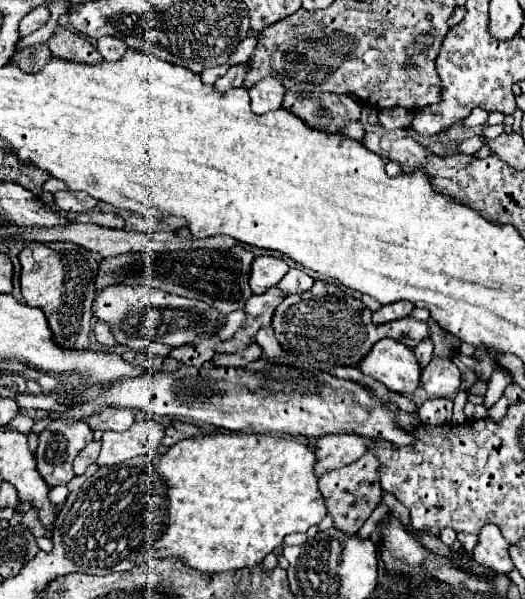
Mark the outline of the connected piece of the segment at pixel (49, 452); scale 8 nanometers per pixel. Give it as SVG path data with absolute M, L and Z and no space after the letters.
M54 419L38 437L36 469L42 479L50 485L66 485L72 477L74 457L92 443L92 429L78 421L78 425L66 425L62 419Z

